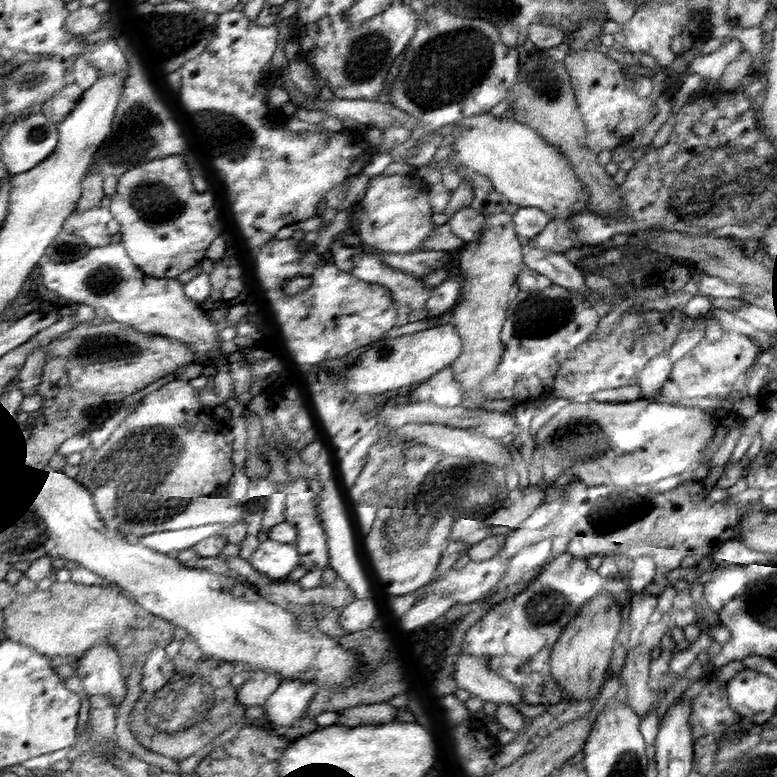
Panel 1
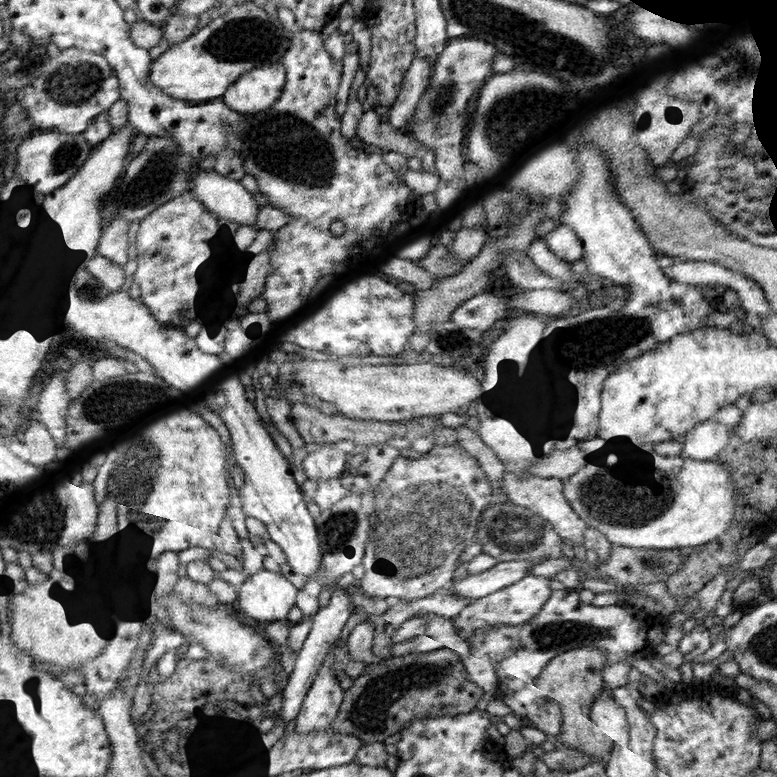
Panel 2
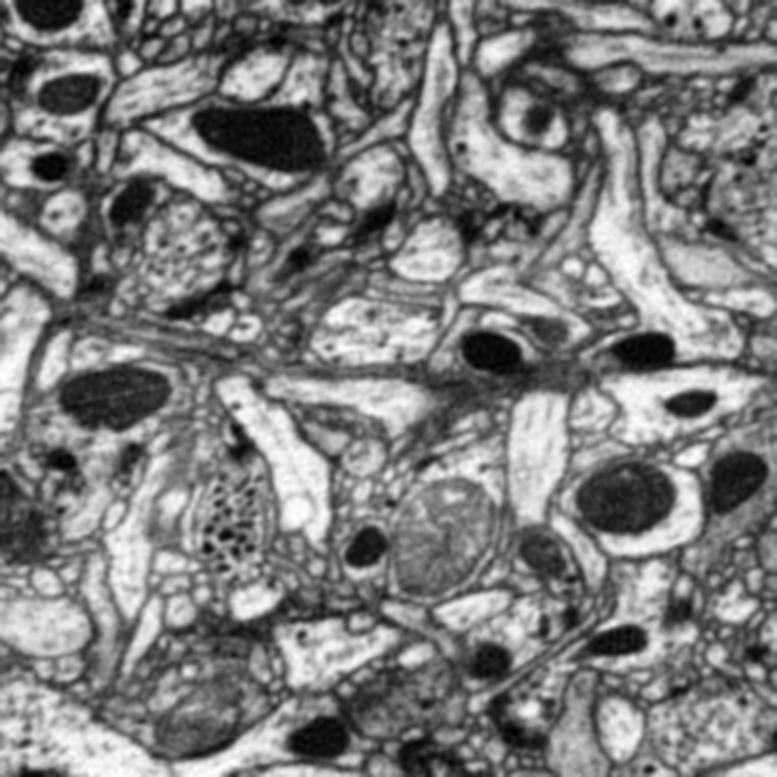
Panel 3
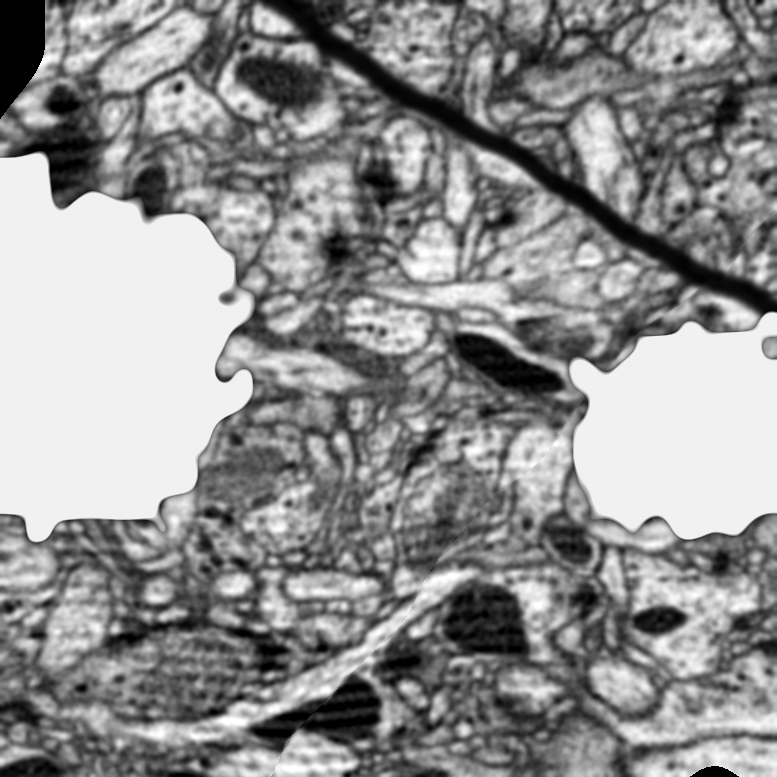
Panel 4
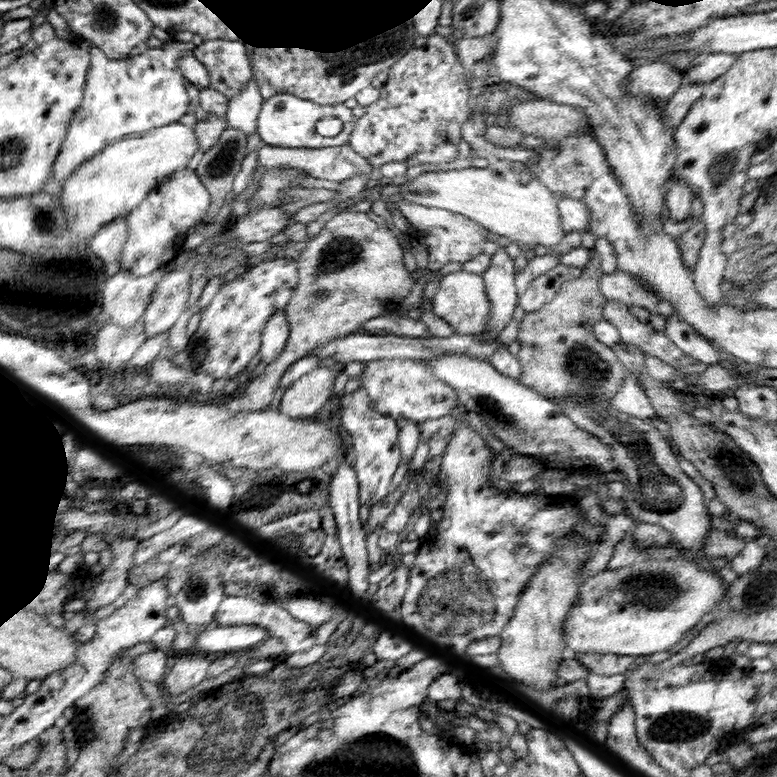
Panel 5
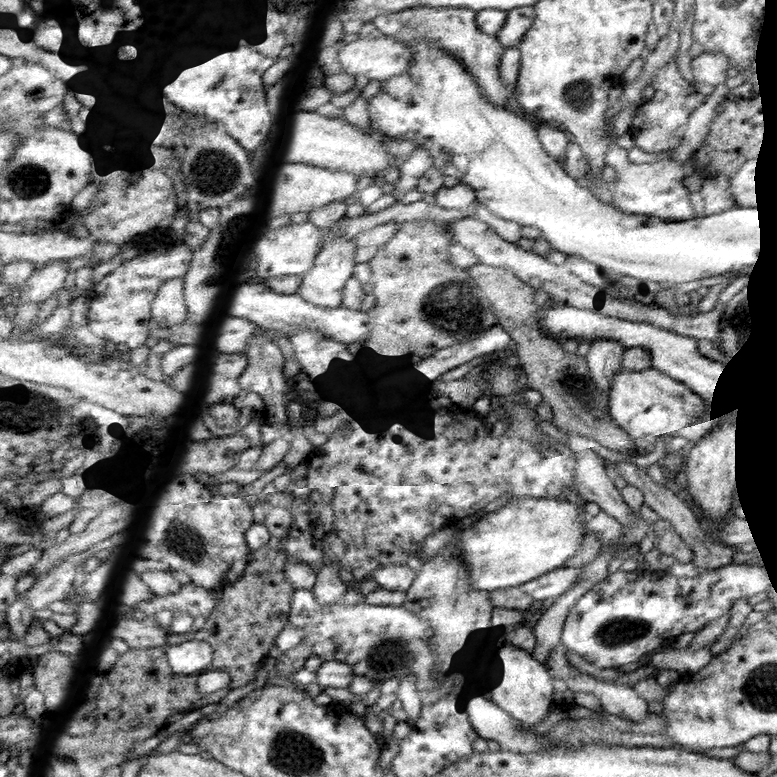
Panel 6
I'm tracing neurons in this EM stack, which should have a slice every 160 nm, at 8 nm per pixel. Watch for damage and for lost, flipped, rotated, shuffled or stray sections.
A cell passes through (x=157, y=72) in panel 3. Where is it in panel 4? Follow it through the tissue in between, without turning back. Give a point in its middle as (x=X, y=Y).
(x=173, y=44)

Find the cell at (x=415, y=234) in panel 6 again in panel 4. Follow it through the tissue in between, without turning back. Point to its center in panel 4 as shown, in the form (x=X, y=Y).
(x=540, y=265)

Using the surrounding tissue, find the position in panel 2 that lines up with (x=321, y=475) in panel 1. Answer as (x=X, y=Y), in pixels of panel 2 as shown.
(x=313, y=500)

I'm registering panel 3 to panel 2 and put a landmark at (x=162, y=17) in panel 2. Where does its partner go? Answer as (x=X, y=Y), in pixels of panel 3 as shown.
(x=159, y=25)

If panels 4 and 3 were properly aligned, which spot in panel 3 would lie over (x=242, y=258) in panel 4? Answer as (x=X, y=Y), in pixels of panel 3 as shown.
(x=212, y=288)

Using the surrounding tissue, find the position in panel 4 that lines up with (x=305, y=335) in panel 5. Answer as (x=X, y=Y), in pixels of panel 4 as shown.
(x=280, y=272)

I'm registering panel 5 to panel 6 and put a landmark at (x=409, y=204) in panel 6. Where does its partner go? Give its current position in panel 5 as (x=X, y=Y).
(x=553, y=262)

